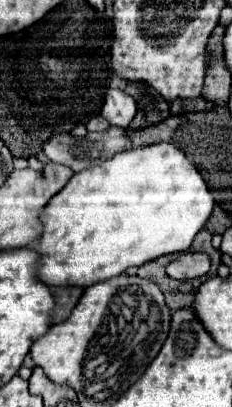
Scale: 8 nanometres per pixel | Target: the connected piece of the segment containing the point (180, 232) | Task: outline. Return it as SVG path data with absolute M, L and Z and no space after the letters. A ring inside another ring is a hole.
M162 141L120 151L96 167L74 173L66 187L54 195L54 201L42 211L44 233L36 245L36 251L40 253L38 275L50 287L90 287L124 273L128 267L140 267L168 253L182 253L208 223L214 205L212 193L200 171L174 143Z

